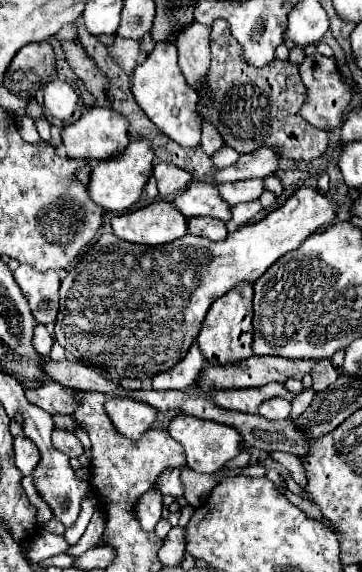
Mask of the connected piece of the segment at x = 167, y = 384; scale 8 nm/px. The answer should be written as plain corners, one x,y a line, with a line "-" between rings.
193,343
191,349
189,349
189,353
187,353
187,357
183,361
179,361
179,365
175,365
173,369
151,377
151,385
157,391
185,389
185,387
189,387
197,379
197,375
201,373
201,369
205,365
207,365
207,359
199,351
197,343

